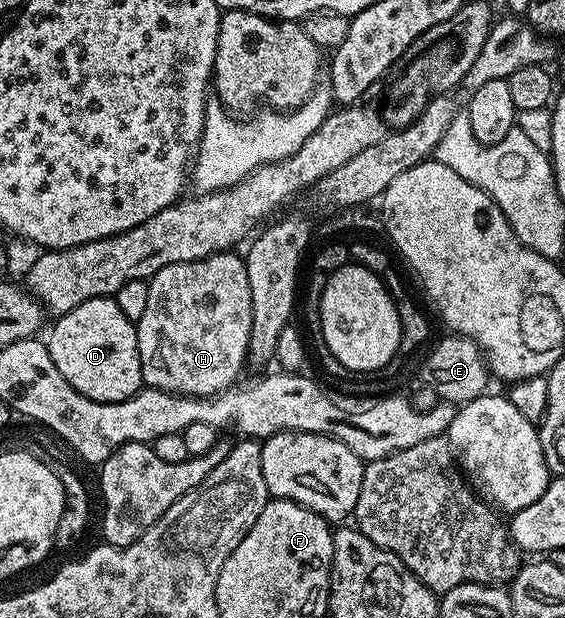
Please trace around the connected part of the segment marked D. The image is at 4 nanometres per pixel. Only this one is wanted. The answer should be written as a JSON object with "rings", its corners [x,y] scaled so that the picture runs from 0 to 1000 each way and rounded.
{"rings":[[[204,482],[145,487],[145,494],[124,500],[124,506],[104,511],[94,523],[99,524],[94,526],[92,537],[81,544],[85,570],[96,591],[103,591],[103,604],[110,604],[110,610],[117,610],[117,617],[124,617],[124,623],[138,629],[138,636],[175,652],[214,652],[250,631],[255,612],[244,571],[241,526],[227,518],[216,500],[209,500]]]}

